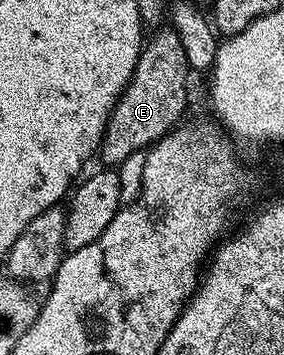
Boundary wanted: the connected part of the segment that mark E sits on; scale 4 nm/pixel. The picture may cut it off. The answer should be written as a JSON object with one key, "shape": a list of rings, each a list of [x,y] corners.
{"shape":[[[166,29],[162,35],[153,35],[150,39],[148,36],[135,73],[119,97],[101,138],[99,159],[105,162],[102,164],[106,168],[116,168],[127,161],[127,157],[144,152],[182,122],[181,114],[189,103],[189,75],[191,68],[176,31]]]}

